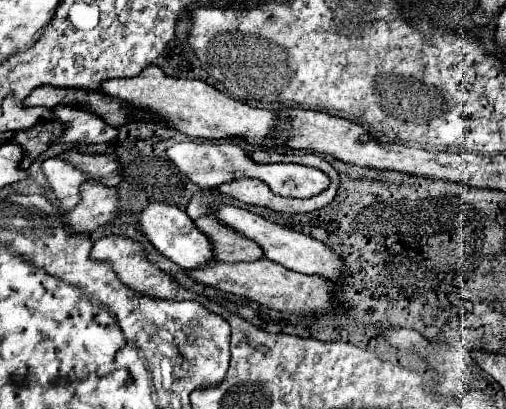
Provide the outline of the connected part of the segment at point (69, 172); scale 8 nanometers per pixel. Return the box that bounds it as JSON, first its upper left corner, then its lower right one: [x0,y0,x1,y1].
[41,156,87,210]

